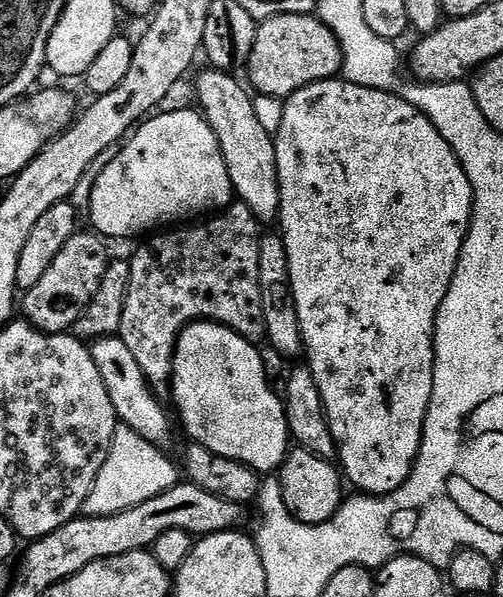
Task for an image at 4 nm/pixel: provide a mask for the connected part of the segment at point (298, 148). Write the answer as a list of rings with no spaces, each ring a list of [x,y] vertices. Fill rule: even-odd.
[[[338,77],[326,78],[324,82],[314,82],[289,95],[282,103],[281,124],[278,130],[274,131],[273,137],[275,139],[275,151],[277,152],[277,176],[279,177],[279,187],[281,188],[281,204],[279,205],[277,226],[280,226],[278,229],[281,231],[281,237],[285,244],[285,252],[289,252],[289,268],[287,271],[291,277],[293,300],[297,308],[297,320],[301,324],[305,364],[313,372],[313,380],[317,380],[317,388],[321,388],[321,400],[323,401],[323,407],[327,413],[329,428],[333,432],[333,440],[335,441],[335,449],[337,451],[337,462],[341,467],[342,473],[345,475],[346,481],[350,483],[350,485],[352,482],[352,484],[356,486],[354,488],[356,491],[376,496],[391,494],[397,488],[401,488],[401,484],[405,484],[405,480],[409,480],[411,470],[415,467],[415,461],[417,460],[419,449],[421,448],[425,416],[429,408],[429,400],[433,396],[435,321],[437,320],[437,312],[441,308],[441,304],[449,292],[449,284],[453,284],[453,272],[457,268],[457,260],[461,256],[461,248],[463,247],[465,236],[469,232],[471,213],[473,212],[473,188],[469,184],[469,176],[465,176],[465,168],[461,168],[461,164],[453,152],[453,148],[449,148],[449,144],[445,144],[445,136],[441,136],[441,132],[437,132],[437,128],[433,128],[431,121],[417,108],[413,108],[413,104],[409,104],[405,99],[399,98],[396,94],[390,94],[384,90],[374,90],[373,88],[358,86],[352,82],[340,80]]]

